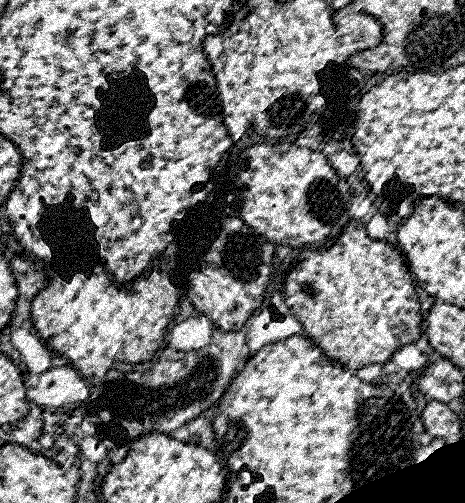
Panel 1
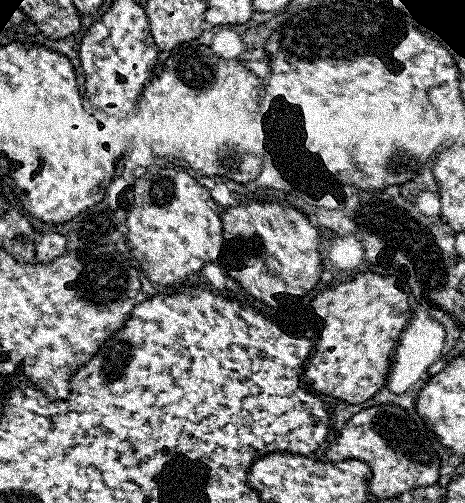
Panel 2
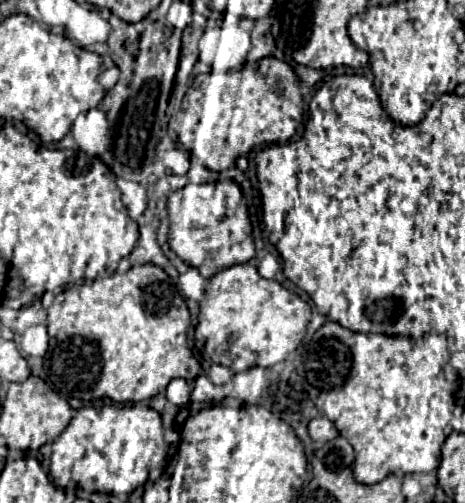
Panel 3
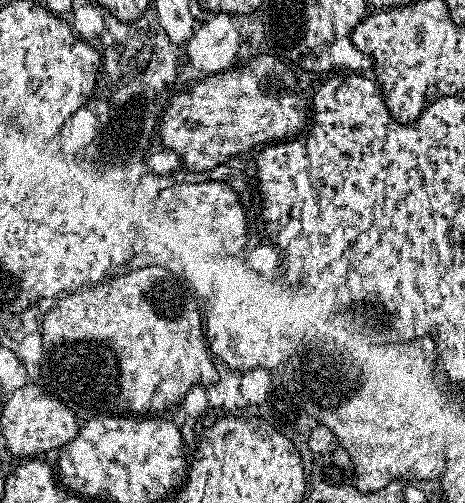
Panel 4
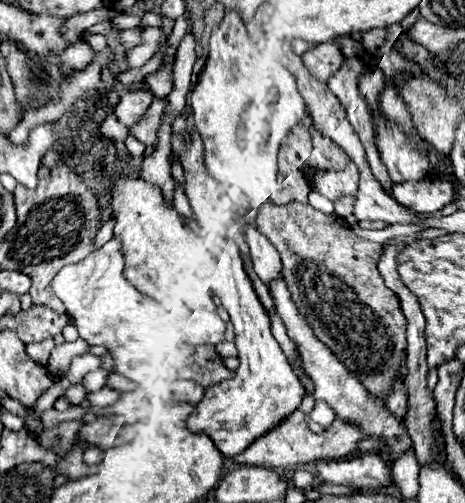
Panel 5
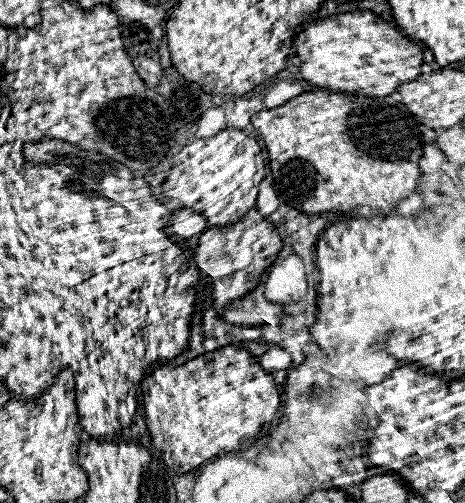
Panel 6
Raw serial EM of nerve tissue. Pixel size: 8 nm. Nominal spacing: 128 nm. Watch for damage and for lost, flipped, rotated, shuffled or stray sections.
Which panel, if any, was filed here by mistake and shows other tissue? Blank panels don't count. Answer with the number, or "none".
5

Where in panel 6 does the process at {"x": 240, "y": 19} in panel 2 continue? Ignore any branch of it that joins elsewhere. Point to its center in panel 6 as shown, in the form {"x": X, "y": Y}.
{"x": 455, "y": 141}

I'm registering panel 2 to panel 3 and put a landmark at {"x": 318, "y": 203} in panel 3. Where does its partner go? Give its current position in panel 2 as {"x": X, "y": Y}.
{"x": 239, "y": 356}

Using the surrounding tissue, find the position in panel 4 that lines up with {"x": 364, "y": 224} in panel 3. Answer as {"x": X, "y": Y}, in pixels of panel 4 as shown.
{"x": 365, "y": 213}

